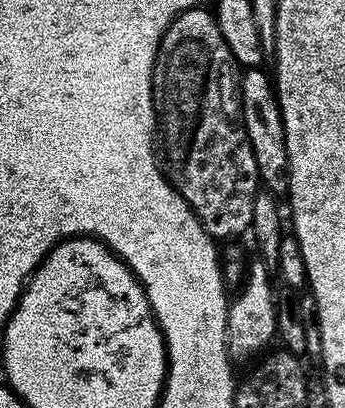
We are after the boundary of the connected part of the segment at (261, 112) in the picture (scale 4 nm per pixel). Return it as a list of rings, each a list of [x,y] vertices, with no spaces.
[[[246,68],[240,74],[242,91],[242,119],[256,156],[256,168],[261,185],[275,196],[282,196],[288,190],[288,152],[286,151],[286,133],[282,123],[282,110],[278,107],[275,83],[262,68]]]

